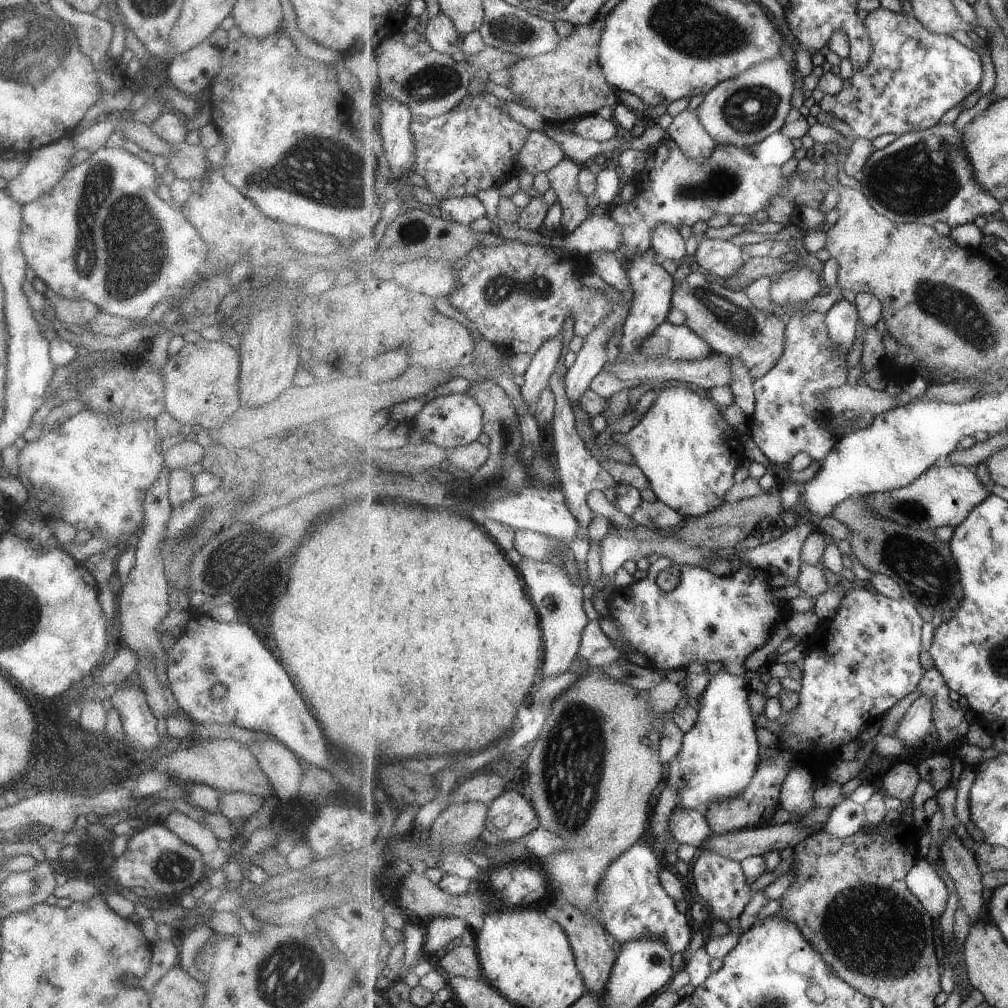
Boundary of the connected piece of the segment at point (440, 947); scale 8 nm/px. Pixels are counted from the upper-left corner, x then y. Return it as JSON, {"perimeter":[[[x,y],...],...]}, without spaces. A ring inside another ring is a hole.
{"perimeter":[[[437,917],[426,921],[425,959],[431,959],[437,951],[443,951],[448,945],[458,943],[459,936],[467,926],[468,922],[459,917]]]}

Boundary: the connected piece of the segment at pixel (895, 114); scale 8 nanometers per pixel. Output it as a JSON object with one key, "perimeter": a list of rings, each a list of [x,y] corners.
{"perimeter":[[[880,6],[878,9],[873,9],[864,21],[868,28],[870,39],[874,44],[874,53],[869,64],[864,69],[854,71],[852,76],[845,80],[843,90],[841,90],[839,94],[823,95],[819,100],[821,110],[827,113],[830,112],[847,124],[850,127],[851,133],[857,138],[863,137],[873,140],[874,138],[877,138],[877,136],[883,136],[883,134],[887,133],[895,133],[901,136],[910,133],[911,131],[922,131],[934,127],[944,119],[943,114],[947,114],[951,108],[955,108],[957,104],[959,105],[961,100],[965,100],[969,94],[979,92],[979,88],[981,88],[981,80],[983,80],[983,62],[981,62],[980,52],[969,50],[967,46],[963,46],[961,42],[958,42],[953,37],[932,33],[928,28],[925,28],[925,25],[917,17],[913,16],[913,14],[906,15],[904,13],[894,13],[893,11],[884,9]]]}

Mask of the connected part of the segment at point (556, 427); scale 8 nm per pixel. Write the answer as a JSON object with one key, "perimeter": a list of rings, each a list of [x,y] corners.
{"perimeter":[[[559,370],[552,374],[551,386],[554,398],[556,400],[556,411],[554,421],[552,422],[552,440],[554,441],[554,452],[556,454],[556,463],[560,473],[562,485],[566,490],[567,506],[577,517],[581,527],[587,528],[594,519],[594,510],[589,506],[588,496],[591,491],[602,491],[607,488],[616,487],[619,483],[613,478],[613,475],[589,452],[587,444],[577,432],[577,420],[573,414],[571,401],[566,391],[565,378],[559,374]]]}

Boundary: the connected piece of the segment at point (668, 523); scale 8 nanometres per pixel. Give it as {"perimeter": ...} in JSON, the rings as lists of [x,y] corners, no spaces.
{"perimeter":[[[659,499],[654,502],[643,501],[631,516],[634,523],[658,531],[682,525],[684,518],[681,513],[678,513],[674,508],[667,506]]]}

